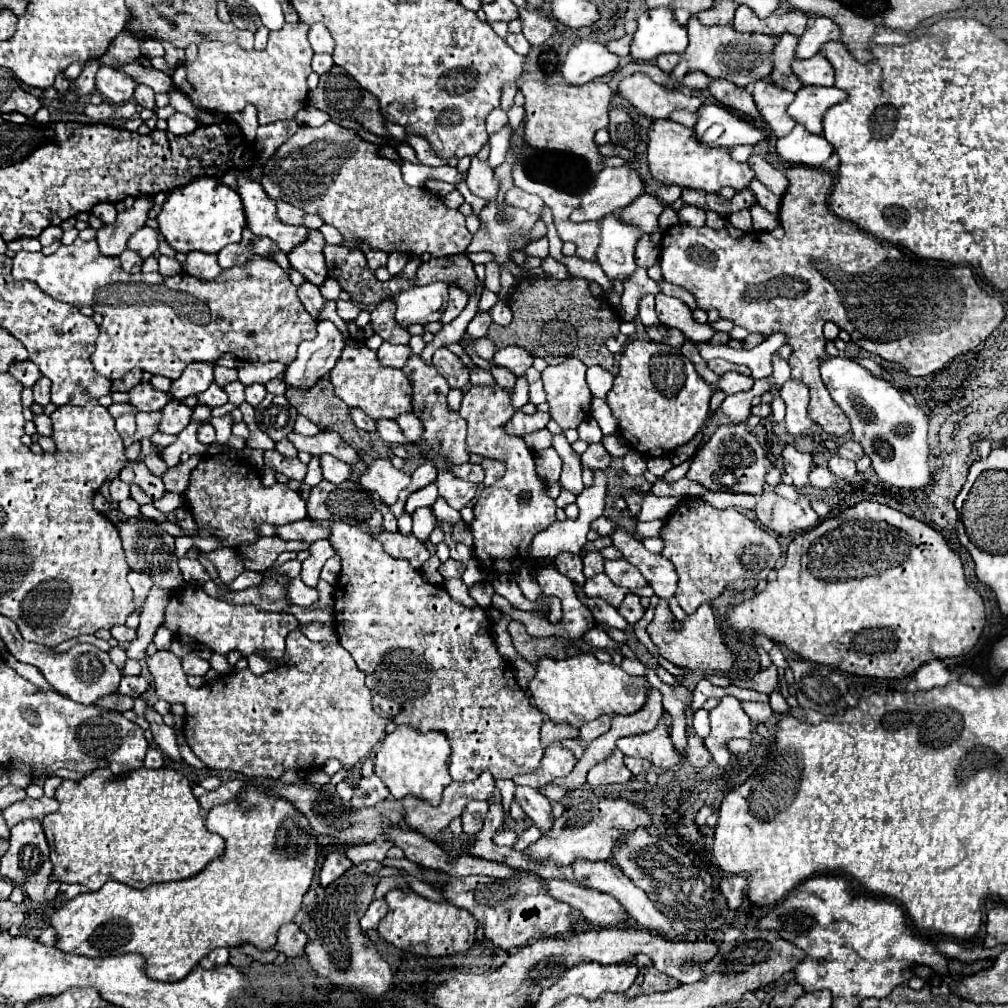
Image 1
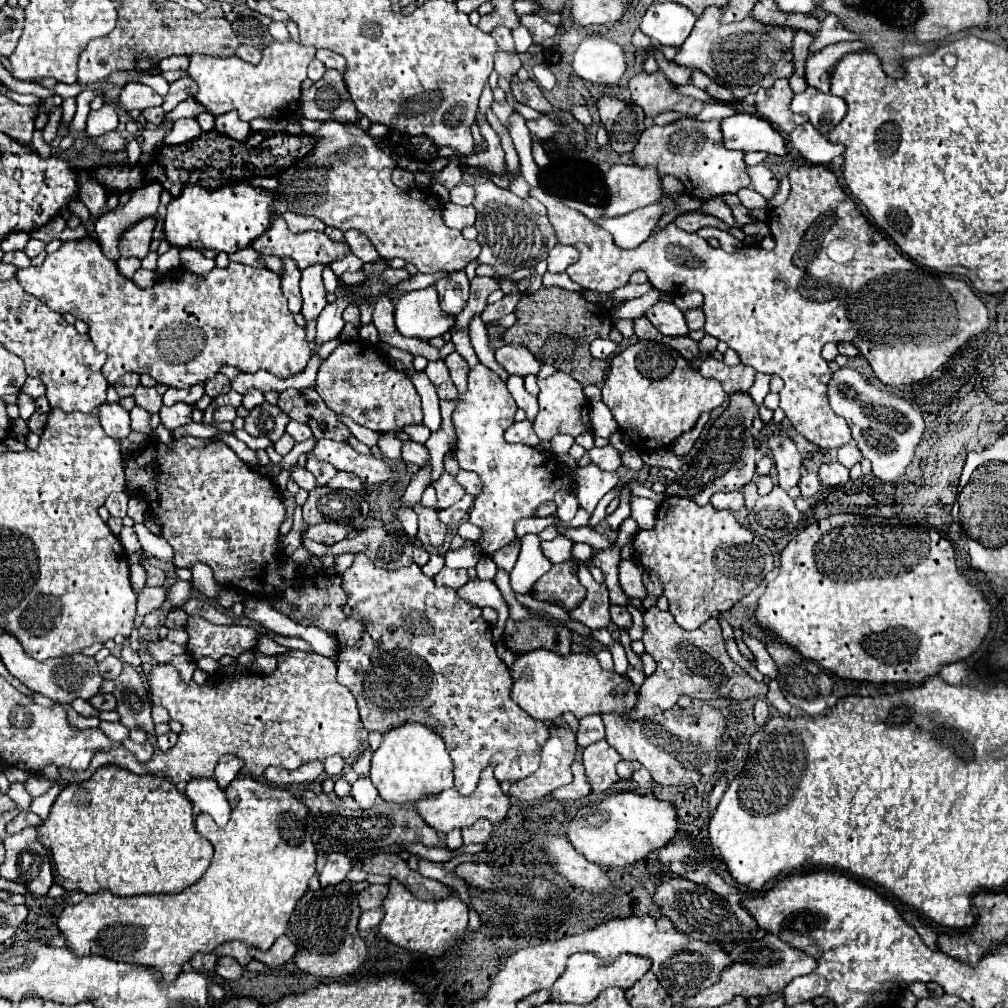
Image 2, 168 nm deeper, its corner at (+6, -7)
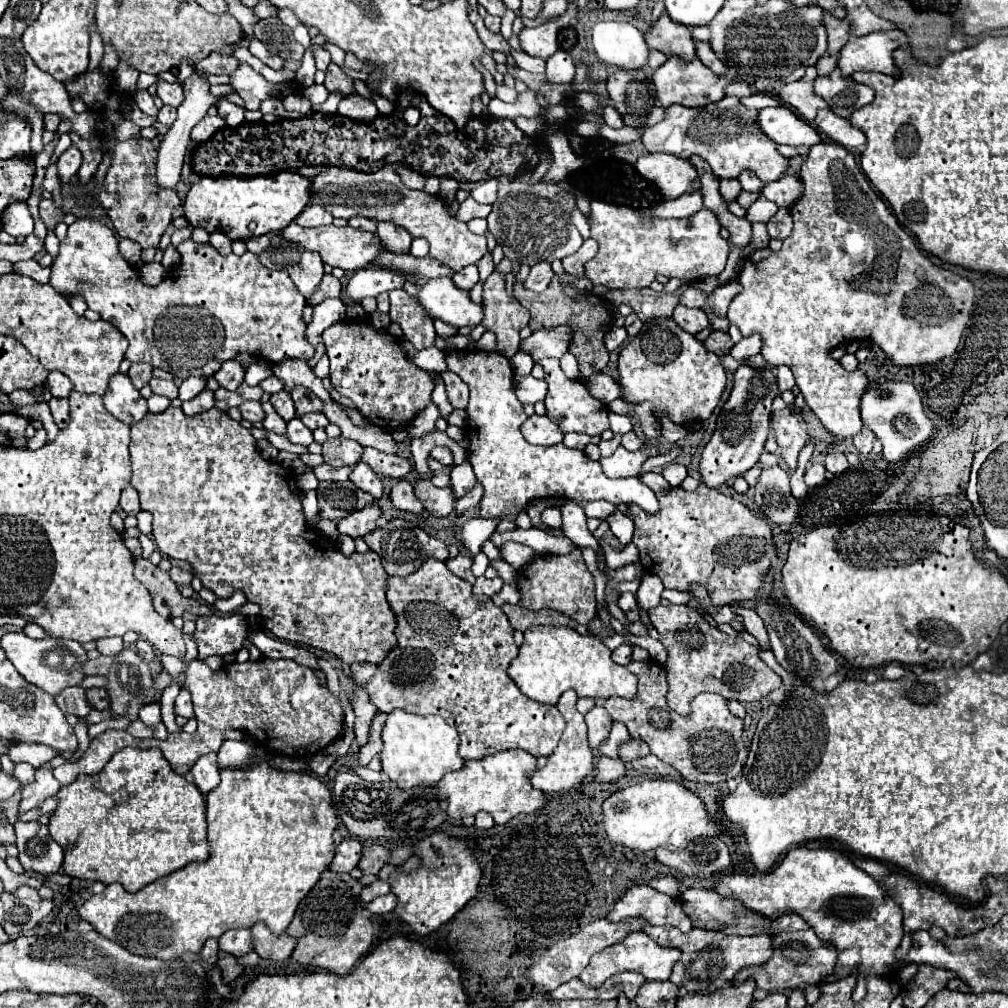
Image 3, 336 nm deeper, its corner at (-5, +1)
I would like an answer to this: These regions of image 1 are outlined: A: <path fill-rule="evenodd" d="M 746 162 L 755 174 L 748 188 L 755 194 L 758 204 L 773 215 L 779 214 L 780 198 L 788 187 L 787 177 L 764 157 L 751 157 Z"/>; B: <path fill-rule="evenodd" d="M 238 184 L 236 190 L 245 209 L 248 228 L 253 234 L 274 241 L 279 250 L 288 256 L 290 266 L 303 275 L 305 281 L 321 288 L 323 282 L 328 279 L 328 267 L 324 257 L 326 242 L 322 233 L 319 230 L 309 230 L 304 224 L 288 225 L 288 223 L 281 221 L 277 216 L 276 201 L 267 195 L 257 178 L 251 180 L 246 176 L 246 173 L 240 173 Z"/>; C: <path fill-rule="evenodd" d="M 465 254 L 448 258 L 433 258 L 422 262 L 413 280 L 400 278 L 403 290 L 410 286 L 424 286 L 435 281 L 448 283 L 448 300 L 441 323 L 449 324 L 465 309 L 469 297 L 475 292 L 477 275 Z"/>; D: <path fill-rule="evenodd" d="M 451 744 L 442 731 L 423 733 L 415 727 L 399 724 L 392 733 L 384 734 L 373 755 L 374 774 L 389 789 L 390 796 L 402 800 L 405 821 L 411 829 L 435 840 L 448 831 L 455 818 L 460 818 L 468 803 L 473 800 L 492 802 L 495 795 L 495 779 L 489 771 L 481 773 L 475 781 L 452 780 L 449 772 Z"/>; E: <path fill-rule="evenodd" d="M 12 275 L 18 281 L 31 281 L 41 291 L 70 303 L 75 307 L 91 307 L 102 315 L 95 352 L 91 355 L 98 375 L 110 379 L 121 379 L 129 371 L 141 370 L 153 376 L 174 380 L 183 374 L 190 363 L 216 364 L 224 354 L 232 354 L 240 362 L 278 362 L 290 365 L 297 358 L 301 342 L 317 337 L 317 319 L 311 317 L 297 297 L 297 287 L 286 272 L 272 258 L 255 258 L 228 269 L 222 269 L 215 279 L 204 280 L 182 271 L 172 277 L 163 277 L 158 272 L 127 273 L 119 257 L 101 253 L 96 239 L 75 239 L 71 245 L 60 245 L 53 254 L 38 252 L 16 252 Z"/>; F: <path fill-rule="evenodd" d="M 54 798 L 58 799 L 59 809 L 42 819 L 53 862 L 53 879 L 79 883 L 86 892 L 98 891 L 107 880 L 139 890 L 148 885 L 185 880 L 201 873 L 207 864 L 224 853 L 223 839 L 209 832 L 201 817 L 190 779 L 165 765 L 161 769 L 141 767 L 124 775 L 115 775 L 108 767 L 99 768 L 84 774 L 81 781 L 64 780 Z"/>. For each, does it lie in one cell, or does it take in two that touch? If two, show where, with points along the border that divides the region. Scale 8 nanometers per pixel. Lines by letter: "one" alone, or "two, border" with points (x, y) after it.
A: two, border (755, 178), (758, 178), (776, 196), (780, 197)
B: two, border (310, 230), (305, 240), (295, 246), (287, 255)
C: two, border (448, 283), (455, 281), (470, 295)
D: two, border (452, 780), (441, 793), (439, 803), (433, 804), (413, 794), (408, 794), (402, 800)
E: one
F: one

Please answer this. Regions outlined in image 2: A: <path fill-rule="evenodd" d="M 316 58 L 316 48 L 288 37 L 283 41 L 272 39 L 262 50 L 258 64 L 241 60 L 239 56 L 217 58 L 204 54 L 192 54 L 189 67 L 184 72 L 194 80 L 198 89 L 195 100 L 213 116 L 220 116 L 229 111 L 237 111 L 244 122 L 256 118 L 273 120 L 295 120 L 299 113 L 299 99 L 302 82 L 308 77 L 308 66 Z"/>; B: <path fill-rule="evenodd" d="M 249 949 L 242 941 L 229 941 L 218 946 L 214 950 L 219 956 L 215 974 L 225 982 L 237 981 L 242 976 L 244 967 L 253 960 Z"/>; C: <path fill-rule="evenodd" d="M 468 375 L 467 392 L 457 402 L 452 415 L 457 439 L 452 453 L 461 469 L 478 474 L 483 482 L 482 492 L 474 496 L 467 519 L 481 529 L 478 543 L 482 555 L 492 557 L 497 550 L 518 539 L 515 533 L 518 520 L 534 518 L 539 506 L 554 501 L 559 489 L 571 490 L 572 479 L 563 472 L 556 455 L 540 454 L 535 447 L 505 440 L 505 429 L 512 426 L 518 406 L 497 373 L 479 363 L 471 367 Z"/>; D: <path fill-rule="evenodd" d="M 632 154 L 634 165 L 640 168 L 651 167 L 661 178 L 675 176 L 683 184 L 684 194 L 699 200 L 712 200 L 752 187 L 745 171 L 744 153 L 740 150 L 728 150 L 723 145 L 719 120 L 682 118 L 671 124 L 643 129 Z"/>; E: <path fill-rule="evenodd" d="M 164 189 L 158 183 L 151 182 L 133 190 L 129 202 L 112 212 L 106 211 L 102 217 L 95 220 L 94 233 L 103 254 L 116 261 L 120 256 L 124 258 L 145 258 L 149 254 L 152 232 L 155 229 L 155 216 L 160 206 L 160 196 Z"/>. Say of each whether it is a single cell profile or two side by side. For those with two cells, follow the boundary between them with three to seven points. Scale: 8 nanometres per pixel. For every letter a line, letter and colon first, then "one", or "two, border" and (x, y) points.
A: one
B: two, border (219, 957), (224, 955), (232, 956), (243, 967)
C: one
D: one
E: two, border (154, 217), (143, 217), (119, 238), (118, 251), (120, 255)

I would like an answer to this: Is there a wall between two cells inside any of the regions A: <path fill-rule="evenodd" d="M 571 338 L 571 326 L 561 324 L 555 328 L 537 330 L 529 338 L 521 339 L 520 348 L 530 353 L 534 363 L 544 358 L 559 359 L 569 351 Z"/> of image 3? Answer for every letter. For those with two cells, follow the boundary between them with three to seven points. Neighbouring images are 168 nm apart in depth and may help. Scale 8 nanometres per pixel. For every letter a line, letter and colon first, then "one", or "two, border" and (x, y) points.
A: one

